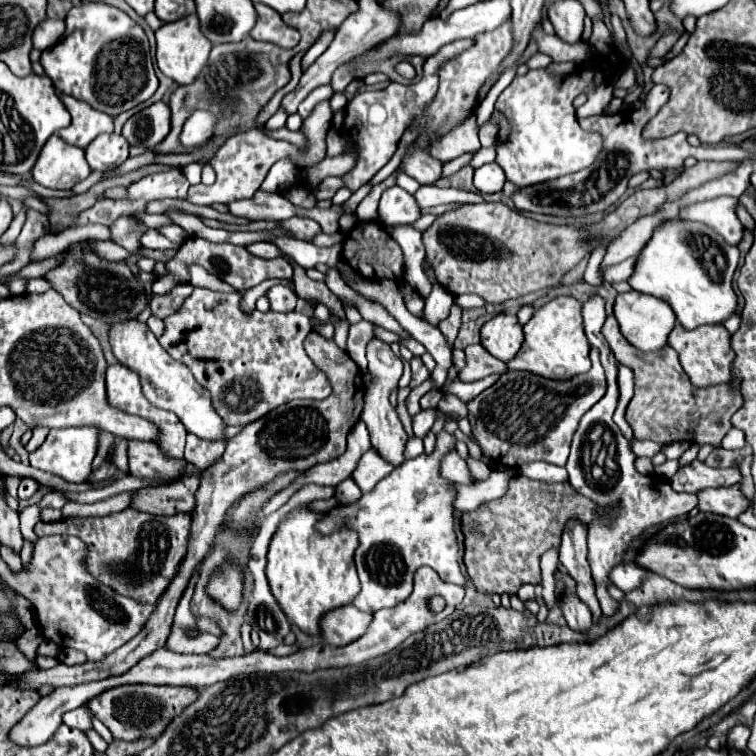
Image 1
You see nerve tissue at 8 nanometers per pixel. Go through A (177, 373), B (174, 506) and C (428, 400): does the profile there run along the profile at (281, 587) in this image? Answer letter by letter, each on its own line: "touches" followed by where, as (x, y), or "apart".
A: apart
B: apart
C: apart

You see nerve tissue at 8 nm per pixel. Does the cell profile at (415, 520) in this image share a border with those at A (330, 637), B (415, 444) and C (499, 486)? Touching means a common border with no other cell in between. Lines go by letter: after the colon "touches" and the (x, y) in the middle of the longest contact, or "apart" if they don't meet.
A: touches (361, 609)
B: touches (415, 457)
C: touches (455, 494)

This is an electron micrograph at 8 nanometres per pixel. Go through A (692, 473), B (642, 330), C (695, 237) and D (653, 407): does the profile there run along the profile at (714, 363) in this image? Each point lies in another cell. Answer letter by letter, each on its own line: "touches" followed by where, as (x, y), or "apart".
A: apart
B: touches (670, 332)
C: touches (698, 326)
D: touches (688, 375)

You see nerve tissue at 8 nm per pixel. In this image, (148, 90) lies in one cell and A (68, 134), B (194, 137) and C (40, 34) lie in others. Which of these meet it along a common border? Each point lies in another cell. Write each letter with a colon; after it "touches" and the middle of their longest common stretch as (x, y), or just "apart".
A: touches (86, 103)
B: apart
C: touches (59, 39)

